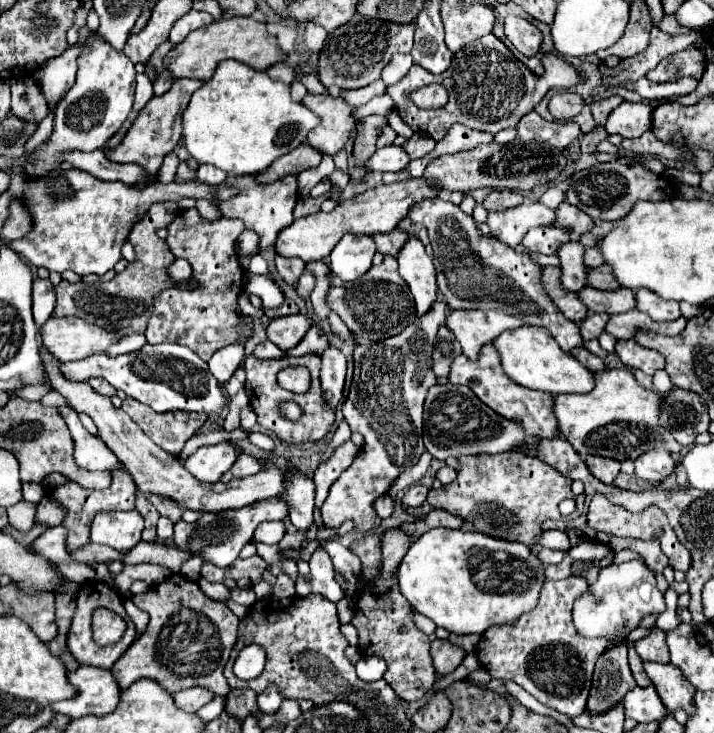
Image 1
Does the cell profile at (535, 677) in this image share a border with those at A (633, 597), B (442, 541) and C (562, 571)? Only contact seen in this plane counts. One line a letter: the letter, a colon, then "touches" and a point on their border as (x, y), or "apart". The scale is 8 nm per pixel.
A: touches (576, 628)
B: touches (521, 615)
C: touches (558, 579)

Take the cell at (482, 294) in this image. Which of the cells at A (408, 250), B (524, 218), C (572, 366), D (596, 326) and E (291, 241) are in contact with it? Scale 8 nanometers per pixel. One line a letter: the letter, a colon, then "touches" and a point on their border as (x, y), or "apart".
A: touches (435, 277)
B: touches (501, 241)
C: touches (550, 335)
D: touches (580, 332)
E: touches (421, 201)

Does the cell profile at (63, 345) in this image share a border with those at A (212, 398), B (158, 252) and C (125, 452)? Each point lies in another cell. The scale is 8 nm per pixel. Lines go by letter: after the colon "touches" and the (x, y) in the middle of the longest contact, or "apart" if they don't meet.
A: touches (80, 359)
B: touches (88, 322)
C: touches (48, 351)

